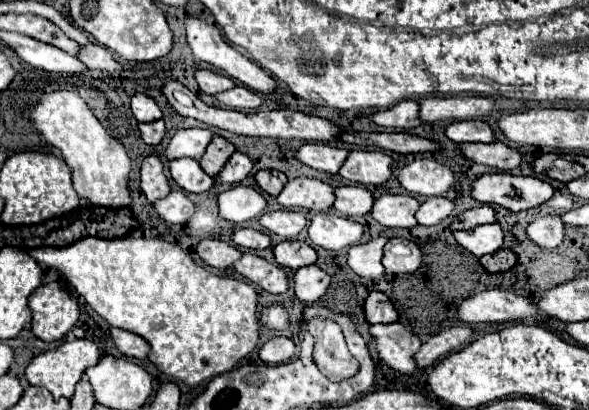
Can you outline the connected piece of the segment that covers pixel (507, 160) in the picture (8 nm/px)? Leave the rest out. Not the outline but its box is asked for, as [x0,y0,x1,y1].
[462,143,522,171]

